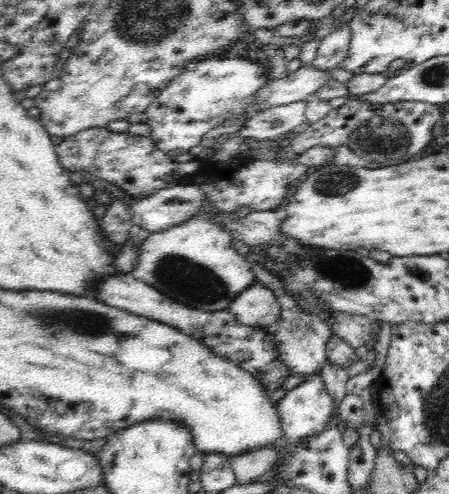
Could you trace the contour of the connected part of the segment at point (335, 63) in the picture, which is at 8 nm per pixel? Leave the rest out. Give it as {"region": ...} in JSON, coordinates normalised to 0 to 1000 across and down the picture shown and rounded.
{"region":[[[775,45],[759,47],[751,63],[713,79],[708,115],[690,134],[704,134],[717,142],[755,136],[780,101],[784,59]]]}

